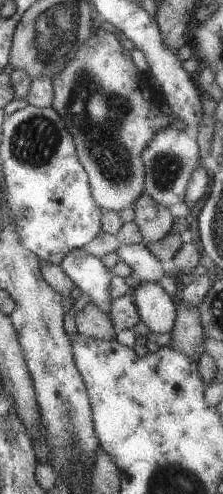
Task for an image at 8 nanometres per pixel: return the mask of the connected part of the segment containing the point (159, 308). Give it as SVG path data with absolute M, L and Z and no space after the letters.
M141 282L139 288L130 290L143 322L151 333L165 334L173 331L176 320L176 299L165 291L159 282Z

